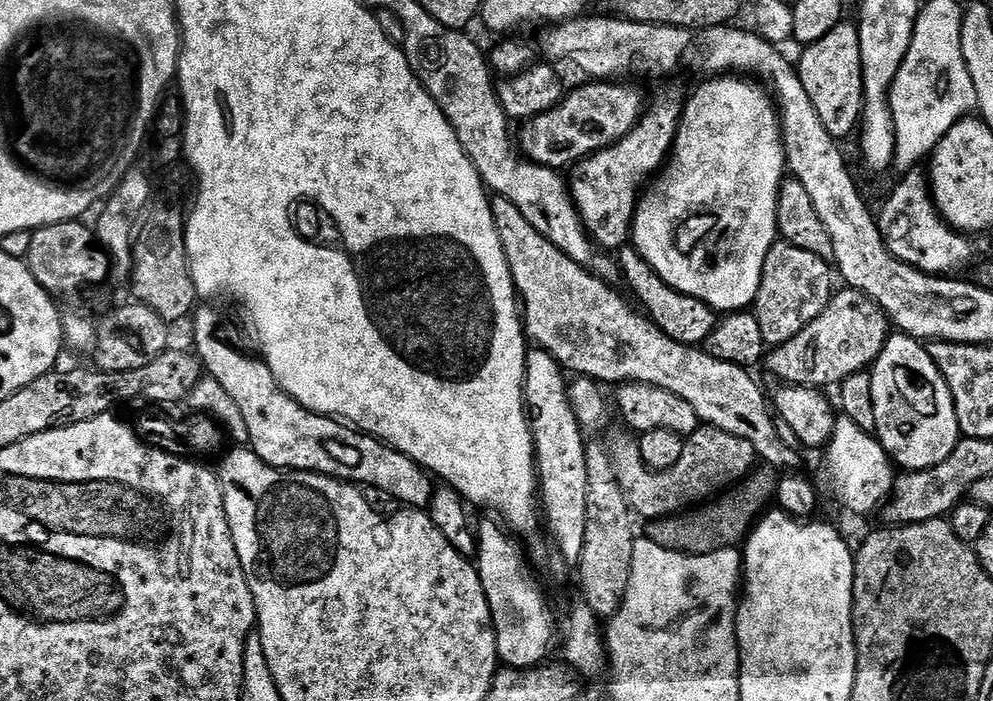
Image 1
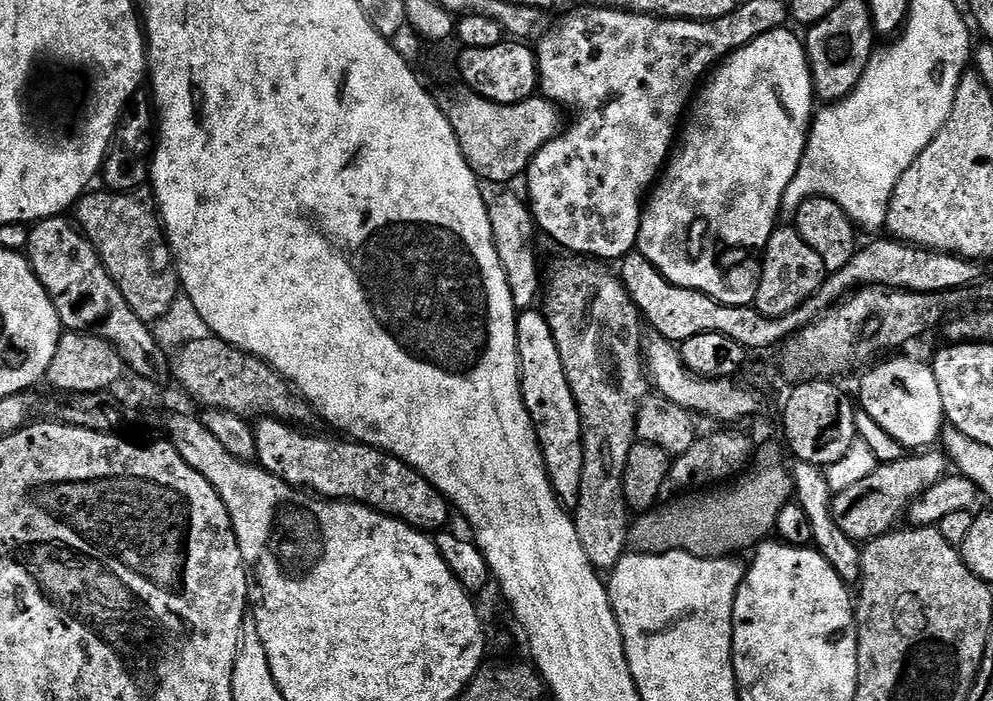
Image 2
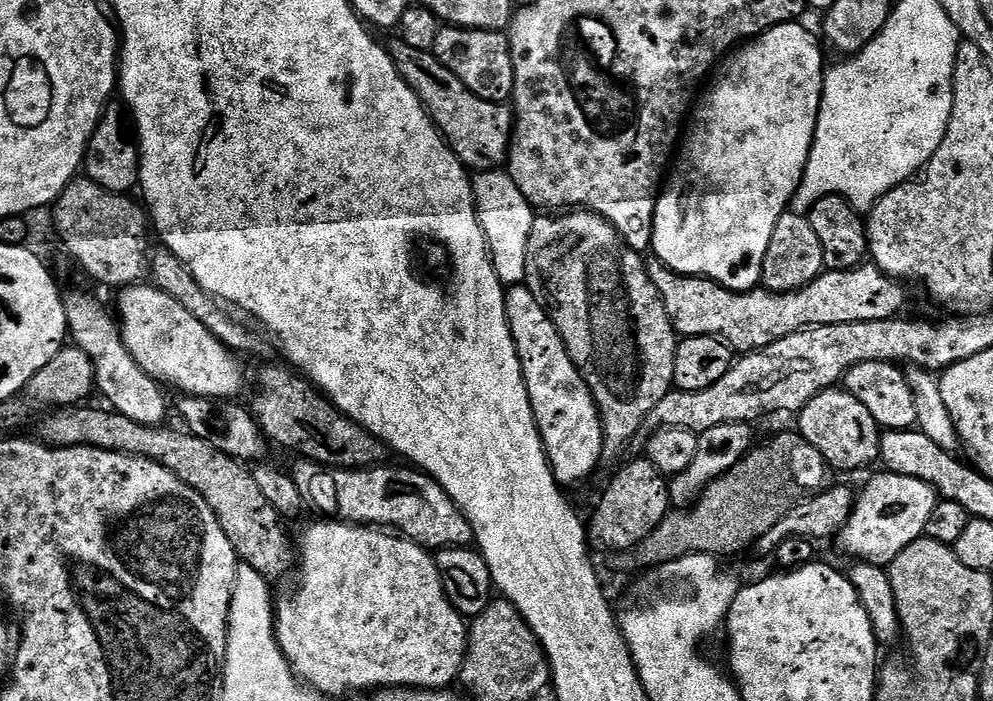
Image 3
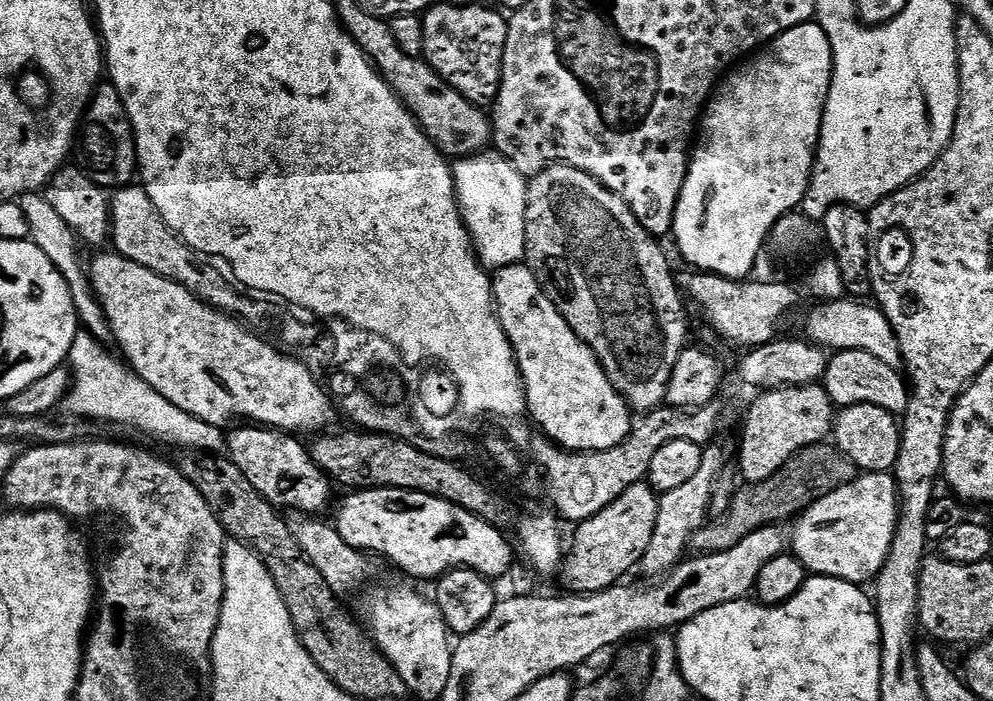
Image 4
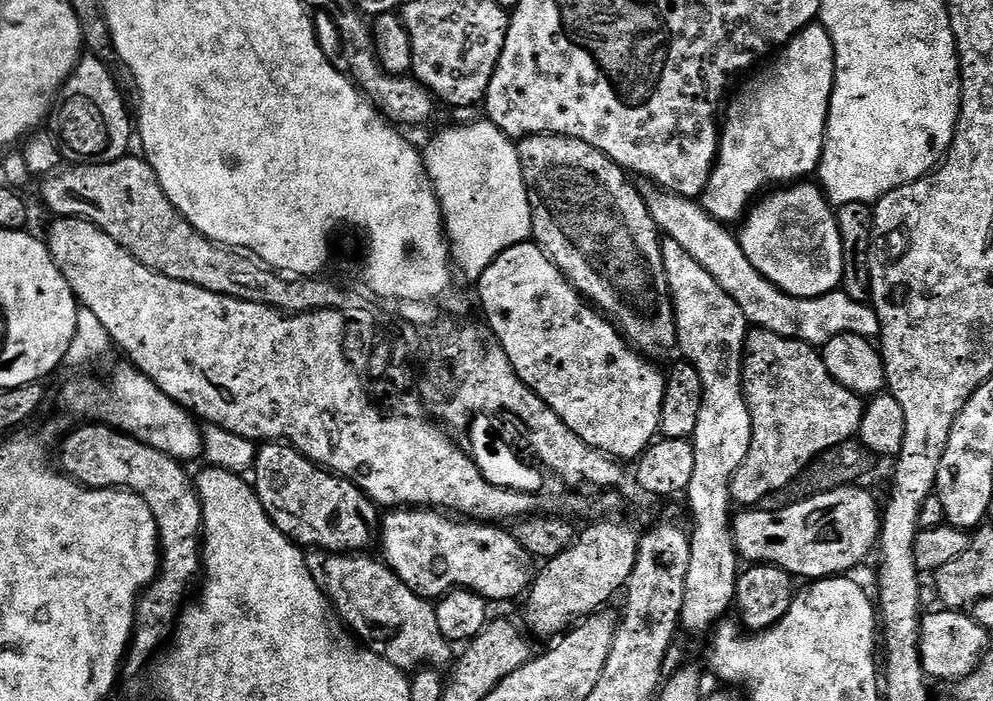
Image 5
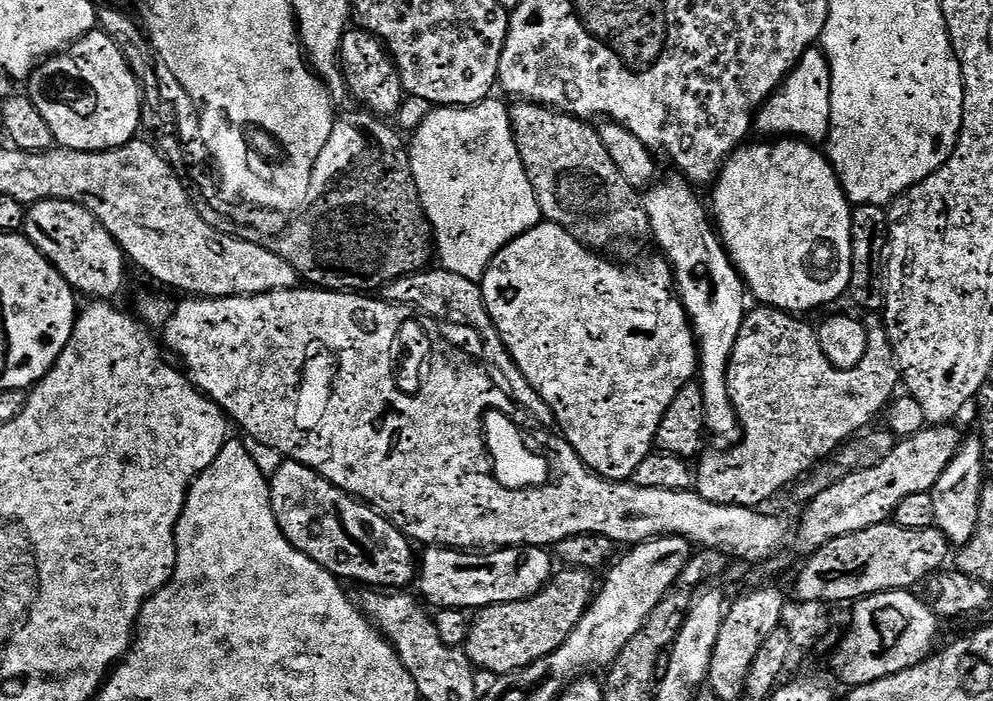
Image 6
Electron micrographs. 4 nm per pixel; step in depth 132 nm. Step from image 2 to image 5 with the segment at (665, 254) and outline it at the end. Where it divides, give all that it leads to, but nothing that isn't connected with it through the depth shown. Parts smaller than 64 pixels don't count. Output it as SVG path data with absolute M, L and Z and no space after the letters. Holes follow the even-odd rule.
M813 22L779 49L776 58L773 64L765 63L764 69L761 67L755 74L749 75L735 89L731 97L733 100L727 101L726 111L722 116L720 149L716 155L717 164L712 167L702 197L702 206L715 220L728 226L732 226L735 220L743 221L757 197L767 193L773 186L788 186L811 177L808 175L811 172L813 175L819 169L820 159L824 153L824 132L828 128L828 107L836 77L836 59L830 34L823 24Z

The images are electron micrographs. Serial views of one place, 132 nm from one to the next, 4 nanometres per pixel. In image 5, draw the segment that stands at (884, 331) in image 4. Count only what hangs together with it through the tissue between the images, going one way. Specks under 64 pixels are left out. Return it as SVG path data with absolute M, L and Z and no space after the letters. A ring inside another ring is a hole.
M651 190L643 193L646 206L654 218L656 227L667 239L678 242L694 262L699 262L714 274L718 286L742 306L752 328L770 330L782 338L794 338L813 346L822 346L838 334L858 334L869 338L879 337L880 323L878 314L871 303L854 302L842 290L827 292L814 298L798 298L783 292L770 283L765 276L746 258L739 239L732 236L721 221L711 214L696 200L687 200L685 196L674 196L663 190Z

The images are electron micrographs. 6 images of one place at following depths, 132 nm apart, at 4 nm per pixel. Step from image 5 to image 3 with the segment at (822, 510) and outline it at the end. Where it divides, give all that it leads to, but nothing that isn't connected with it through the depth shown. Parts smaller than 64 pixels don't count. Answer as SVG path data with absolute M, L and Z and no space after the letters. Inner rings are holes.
M881 471L881 476L876 476L864 488L864 493L859 493L856 507L852 509L852 516L838 533L840 548L848 556L856 556L857 561L869 564L887 566L891 564L906 546L910 546L915 540L921 539L928 531L928 524L932 521L932 515L936 513L938 495L926 482L909 476L899 476L893 472Z

